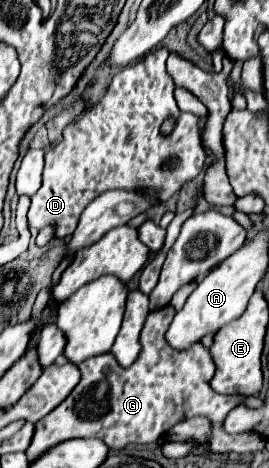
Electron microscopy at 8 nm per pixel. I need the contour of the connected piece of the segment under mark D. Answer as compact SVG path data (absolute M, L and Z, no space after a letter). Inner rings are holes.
M157 48L149 52L143 62L117 72L107 94L79 120L69 124L63 132L63 140L45 152L43 186L31 198L27 212L31 228L41 230L53 226L53 236L63 240L75 232L85 206L105 190L157 188L161 190L161 198L169 200L187 180L193 180L203 170L207 154L199 140L199 118L195 114L179 114L173 134L159 134L161 122L169 118L169 114L177 114L177 106L173 98L173 78L165 70L165 60L155 56L169 56L169 50ZM141 100L145 100L145 108L131 110ZM171 160L175 160L175 166L165 170L165 164Z

